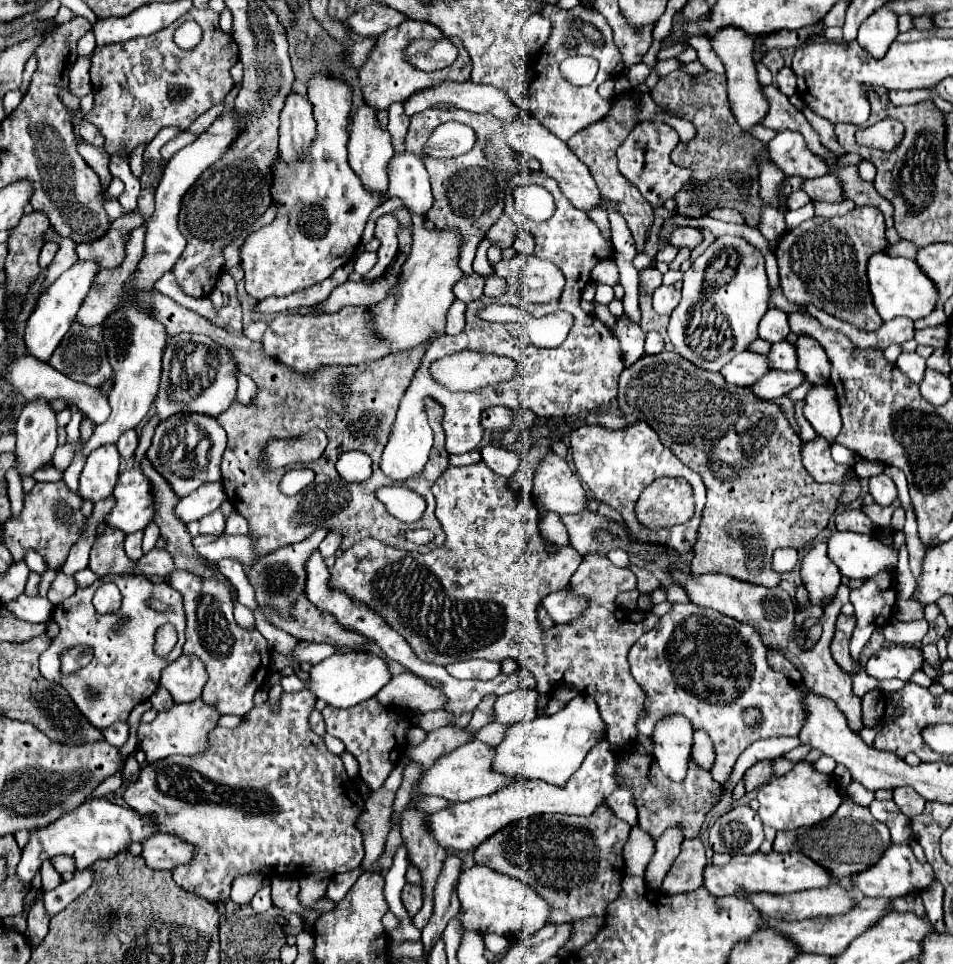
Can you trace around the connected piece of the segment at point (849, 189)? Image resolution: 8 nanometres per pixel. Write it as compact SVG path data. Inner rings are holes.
M848 165L848 167L842 167L840 171L836 171L834 175L840 181L844 199L852 199L856 205L874 205L874 207L878 207L884 213L886 227L892 227L892 223L894 223L892 221L892 205L874 191L872 183L860 179L858 167Z

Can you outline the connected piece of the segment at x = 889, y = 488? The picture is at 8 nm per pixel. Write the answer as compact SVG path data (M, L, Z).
M884 473L870 477L870 485L868 485L868 487L870 487L872 499L874 499L878 505L882 505L882 507L892 505L892 501L898 497L896 485L894 485L892 479L890 479L888 475L884 475Z

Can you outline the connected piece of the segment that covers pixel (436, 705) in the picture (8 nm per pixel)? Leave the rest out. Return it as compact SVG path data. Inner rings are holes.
M402 673L402 675L394 677L374 697L382 705L406 705L408 709L418 709L422 713L444 709L444 705L446 705L444 693L426 685L414 673Z

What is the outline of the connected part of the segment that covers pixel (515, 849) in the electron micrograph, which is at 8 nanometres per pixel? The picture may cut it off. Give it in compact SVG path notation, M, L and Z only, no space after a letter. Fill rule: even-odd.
M598 807L598 811L594 811L592 815L588 817L570 817L570 815L536 815L536 817L530 817L530 819L524 819L524 821L518 821L518 823L512 823L508 827L504 827L502 831L494 833L486 843L482 843L476 853L474 853L474 859L478 865L486 865L498 873L504 873L508 877L516 877L520 879L522 883L526 883L528 887L532 887L534 891L538 891L538 895L542 895L542 899L546 899L552 907L550 911L550 923L568 923L572 919L582 919L582 917L592 917L592 915L604 915L606 913L606 903L610 903L610 899L614 899L614 895L618 895L618 883L622 881L622 871L624 871L624 859L622 859L622 847L624 843L628 841L628 833L630 833L630 825L618 821L618 817L614 813L610 813L608 807Z

